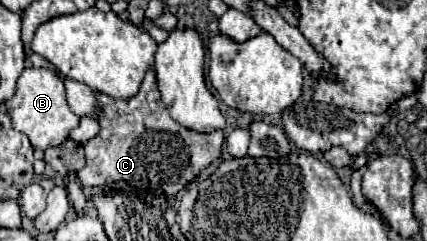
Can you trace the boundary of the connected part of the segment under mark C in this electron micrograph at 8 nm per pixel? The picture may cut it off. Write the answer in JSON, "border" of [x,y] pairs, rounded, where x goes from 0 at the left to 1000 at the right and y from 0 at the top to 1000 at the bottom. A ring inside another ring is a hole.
{"border":[[[356,290],[342,299],[323,390],[314,398],[314,448],[300,448],[304,407],[262,407],[253,390],[225,390],[234,556],[201,589],[201,689],[183,714],[197,772],[225,780],[328,780],[342,797],[370,797],[412,813],[431,788],[478,689],[515,656],[520,539],[459,548],[412,498],[375,415],[365,365],[365,315]],[[337,581],[337,614],[323,614]]]}

